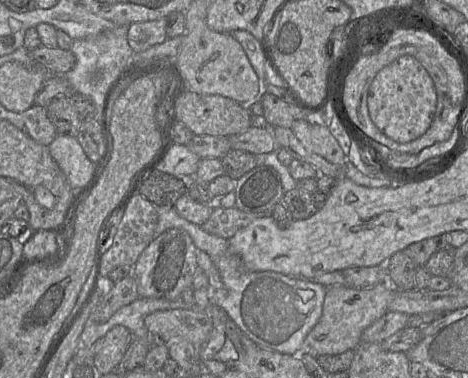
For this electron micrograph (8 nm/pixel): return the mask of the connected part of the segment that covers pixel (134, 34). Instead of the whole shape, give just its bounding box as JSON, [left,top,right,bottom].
[127,17,168,53]

